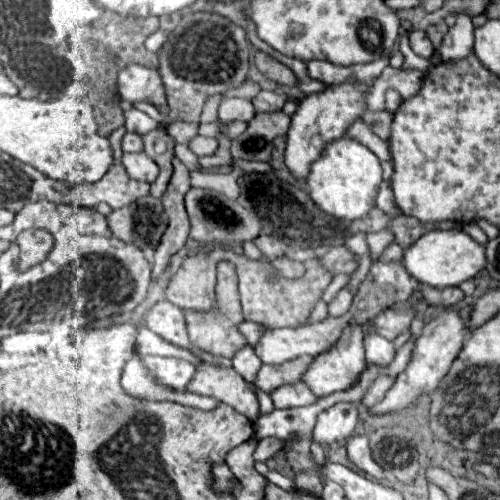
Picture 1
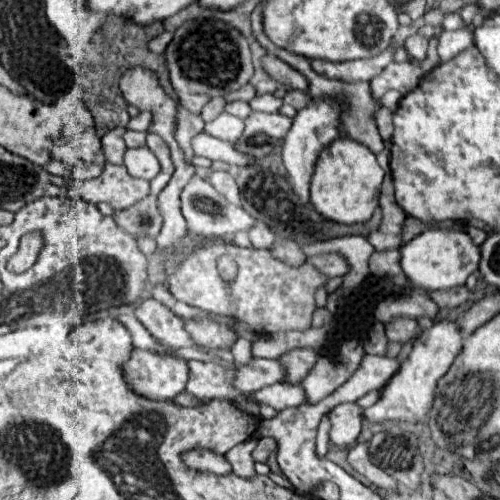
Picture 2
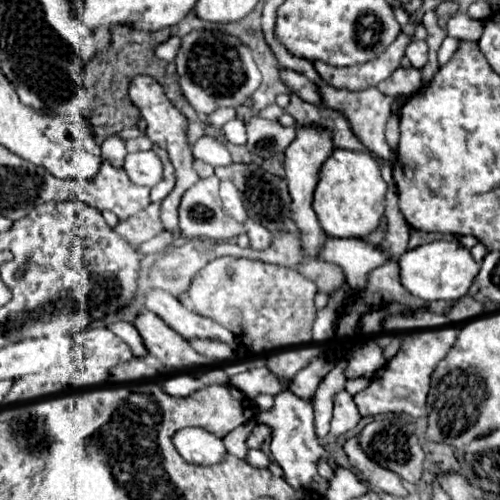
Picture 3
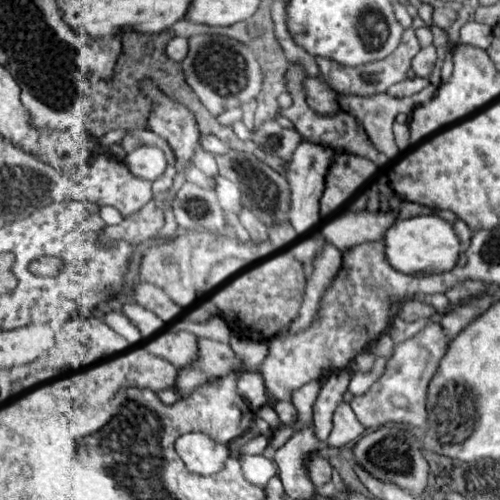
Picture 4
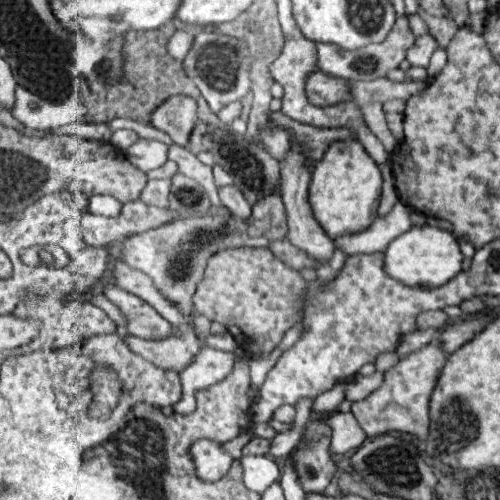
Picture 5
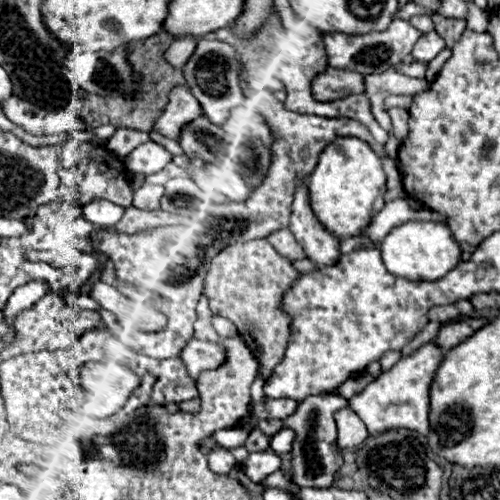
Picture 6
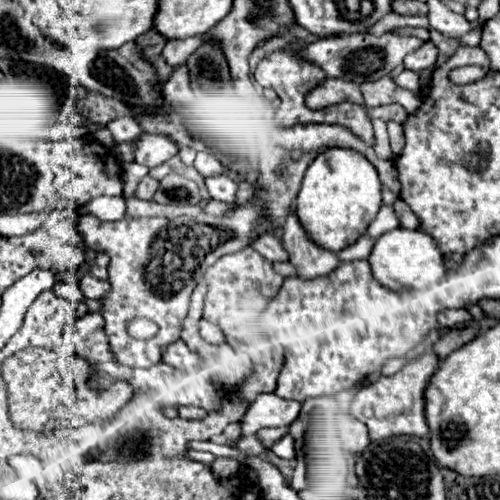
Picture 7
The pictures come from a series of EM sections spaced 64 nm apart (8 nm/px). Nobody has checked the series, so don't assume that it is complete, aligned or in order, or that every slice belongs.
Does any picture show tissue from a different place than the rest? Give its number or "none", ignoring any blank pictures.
none

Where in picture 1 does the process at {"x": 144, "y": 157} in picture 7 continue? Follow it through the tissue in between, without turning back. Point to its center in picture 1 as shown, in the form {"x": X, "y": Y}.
{"x": 141, "y": 168}

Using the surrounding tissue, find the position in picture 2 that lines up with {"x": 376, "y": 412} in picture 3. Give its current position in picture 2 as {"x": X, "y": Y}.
{"x": 380, "y": 426}

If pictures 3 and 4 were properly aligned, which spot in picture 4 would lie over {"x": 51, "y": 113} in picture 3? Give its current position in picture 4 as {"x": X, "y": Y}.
{"x": 54, "y": 115}

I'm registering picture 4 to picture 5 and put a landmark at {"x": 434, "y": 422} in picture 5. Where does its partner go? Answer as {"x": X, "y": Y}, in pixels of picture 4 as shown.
{"x": 430, "y": 415}

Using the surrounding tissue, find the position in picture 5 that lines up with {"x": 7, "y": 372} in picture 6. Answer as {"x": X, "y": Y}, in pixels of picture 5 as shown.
{"x": 10, "y": 366}

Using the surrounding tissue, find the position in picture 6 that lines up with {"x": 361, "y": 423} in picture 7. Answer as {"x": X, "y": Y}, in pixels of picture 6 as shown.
{"x": 359, "y": 419}

